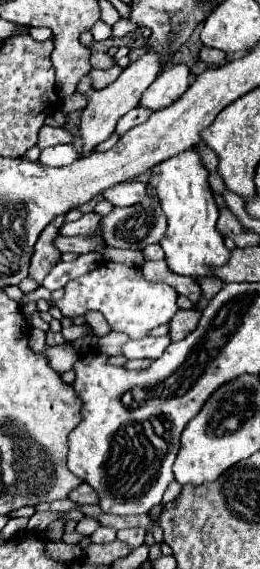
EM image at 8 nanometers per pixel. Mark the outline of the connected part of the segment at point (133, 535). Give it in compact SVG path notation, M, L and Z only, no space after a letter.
M120 529L118 531L118 539L122 543L126 543L130 549L138 549L142 543L144 543L144 537L146 537L146 529Z

